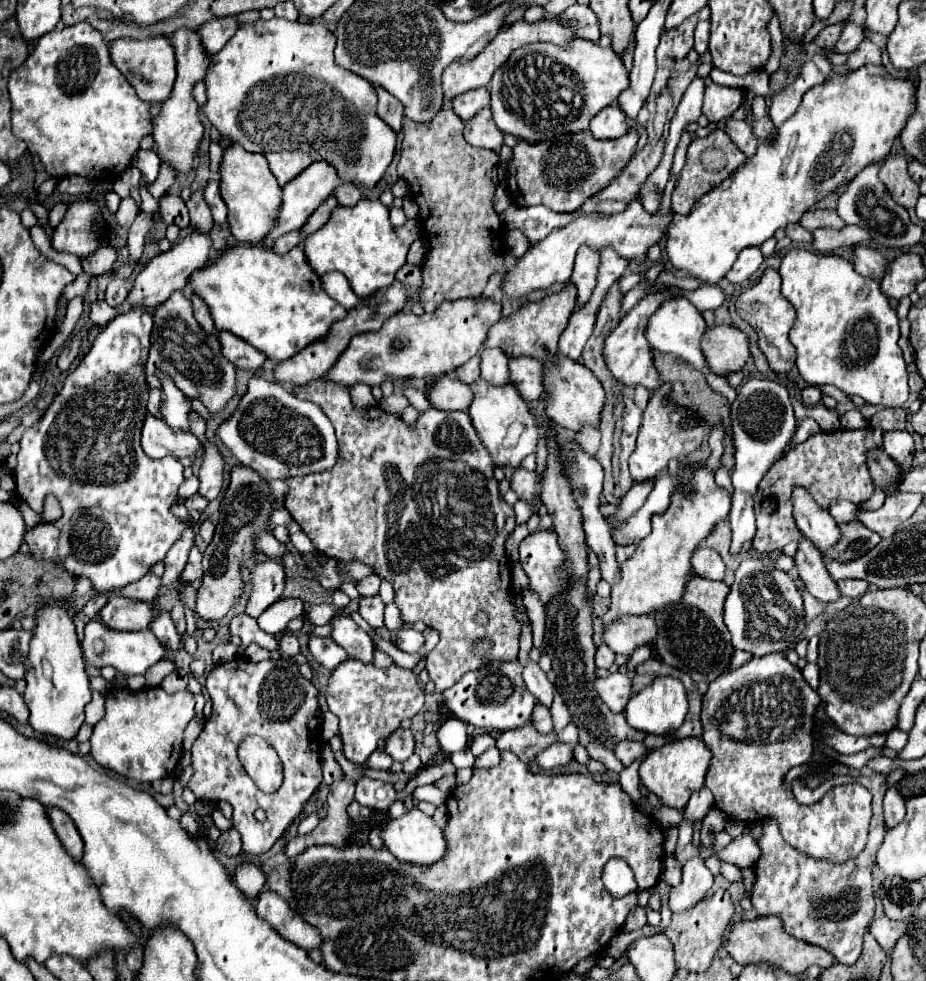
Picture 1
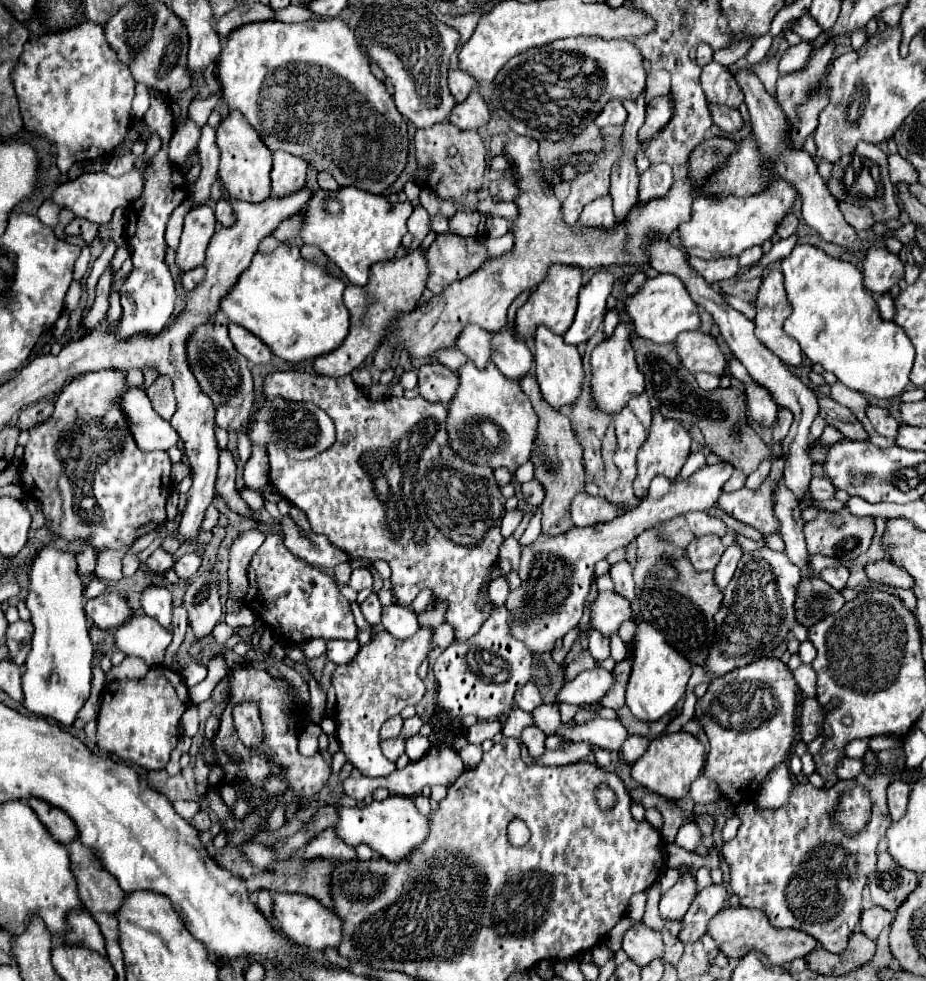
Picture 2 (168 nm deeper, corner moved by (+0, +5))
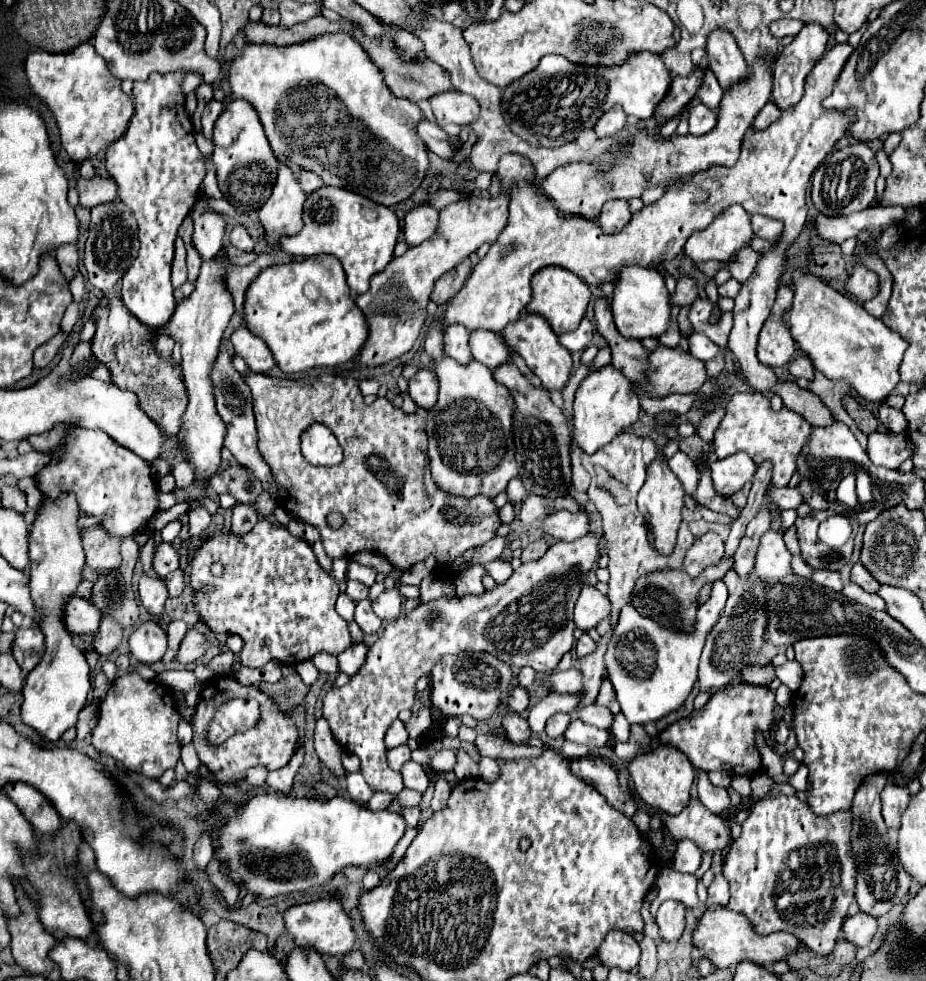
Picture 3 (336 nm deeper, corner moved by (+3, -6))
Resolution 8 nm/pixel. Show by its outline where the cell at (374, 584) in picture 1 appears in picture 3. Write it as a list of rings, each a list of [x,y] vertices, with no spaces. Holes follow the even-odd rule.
[[[347,581],[347,591],[345,591],[353,601],[361,601],[367,599],[369,595],[369,587],[363,585],[361,581]]]

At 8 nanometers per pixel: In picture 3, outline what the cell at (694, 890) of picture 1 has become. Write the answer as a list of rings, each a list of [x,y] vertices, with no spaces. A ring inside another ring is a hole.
[[[663,901],[655,921],[663,941],[677,941],[685,927],[685,905],[679,901]]]

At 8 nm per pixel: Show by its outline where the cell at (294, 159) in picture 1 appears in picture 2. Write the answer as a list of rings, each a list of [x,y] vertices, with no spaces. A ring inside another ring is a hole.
[[[284,150],[274,152],[274,166],[272,166],[272,196],[292,194],[306,184],[306,170],[308,162]]]

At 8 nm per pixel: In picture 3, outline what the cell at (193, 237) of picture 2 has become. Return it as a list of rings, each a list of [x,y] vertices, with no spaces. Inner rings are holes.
[[[199,199],[191,211],[191,217],[195,221],[193,241],[199,249],[199,255],[203,261],[213,259],[221,247],[223,247],[223,235],[225,235],[225,219],[221,213],[213,211],[205,199]]]

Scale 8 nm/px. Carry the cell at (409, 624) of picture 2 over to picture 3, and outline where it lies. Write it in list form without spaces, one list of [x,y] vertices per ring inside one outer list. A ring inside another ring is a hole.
[[[397,587],[385,589],[377,599],[371,601],[371,605],[377,617],[381,617],[383,621],[393,621],[395,617],[399,617],[401,611],[401,593]]]

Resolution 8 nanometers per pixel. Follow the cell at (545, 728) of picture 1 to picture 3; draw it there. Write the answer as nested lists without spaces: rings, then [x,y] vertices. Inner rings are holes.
[[[515,687],[515,689],[511,691],[507,703],[509,703],[509,709],[511,709],[511,711],[525,715],[525,711],[529,709],[529,693],[527,693],[527,689]]]

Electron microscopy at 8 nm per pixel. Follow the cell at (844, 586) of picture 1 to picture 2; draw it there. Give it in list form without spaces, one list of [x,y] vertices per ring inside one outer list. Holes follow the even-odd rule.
[[[838,564],[838,566],[832,566],[832,568],[826,568],[826,570],[820,572],[820,578],[822,578],[824,582],[828,582],[828,584],[830,584],[834,590],[838,590],[838,592],[846,588],[848,576],[850,576],[850,572],[848,572],[848,568],[846,568],[844,564]]]

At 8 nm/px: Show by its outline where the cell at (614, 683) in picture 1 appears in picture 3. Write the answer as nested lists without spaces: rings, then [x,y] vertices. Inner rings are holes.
[[[549,693],[547,697],[543,697],[541,701],[537,701],[527,715],[527,723],[531,727],[533,733],[543,733],[545,723],[551,715],[555,713],[571,713],[575,709],[575,703],[579,703],[579,695],[571,695],[571,697],[555,697],[555,693]]]

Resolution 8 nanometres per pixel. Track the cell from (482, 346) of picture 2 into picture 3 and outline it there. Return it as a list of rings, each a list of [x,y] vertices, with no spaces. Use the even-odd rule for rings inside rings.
[[[455,323],[445,329],[443,349],[457,363],[467,363],[471,359],[471,349],[467,349],[467,341],[469,341],[469,329],[465,325]]]

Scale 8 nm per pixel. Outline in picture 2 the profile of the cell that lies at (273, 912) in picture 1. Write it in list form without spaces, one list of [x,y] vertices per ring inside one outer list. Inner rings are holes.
[[[274,894],[272,916],[280,930],[300,946],[306,946],[314,952],[322,952],[324,948],[336,948],[342,938],[342,920],[328,908],[324,908],[318,900],[304,894]]]

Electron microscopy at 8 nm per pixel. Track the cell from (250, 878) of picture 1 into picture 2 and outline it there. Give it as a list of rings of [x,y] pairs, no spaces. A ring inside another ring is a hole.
[[[258,890],[256,904],[258,904],[260,912],[262,912],[266,918],[272,916],[272,892],[270,892],[270,890]]]

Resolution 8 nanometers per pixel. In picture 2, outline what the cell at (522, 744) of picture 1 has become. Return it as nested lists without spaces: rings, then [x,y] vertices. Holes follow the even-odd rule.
[[[542,704],[542,706],[538,706],[538,710],[532,712],[532,720],[534,720],[534,726],[540,728],[546,736],[558,734],[558,730],[562,726],[560,712],[558,712],[556,704]]]

